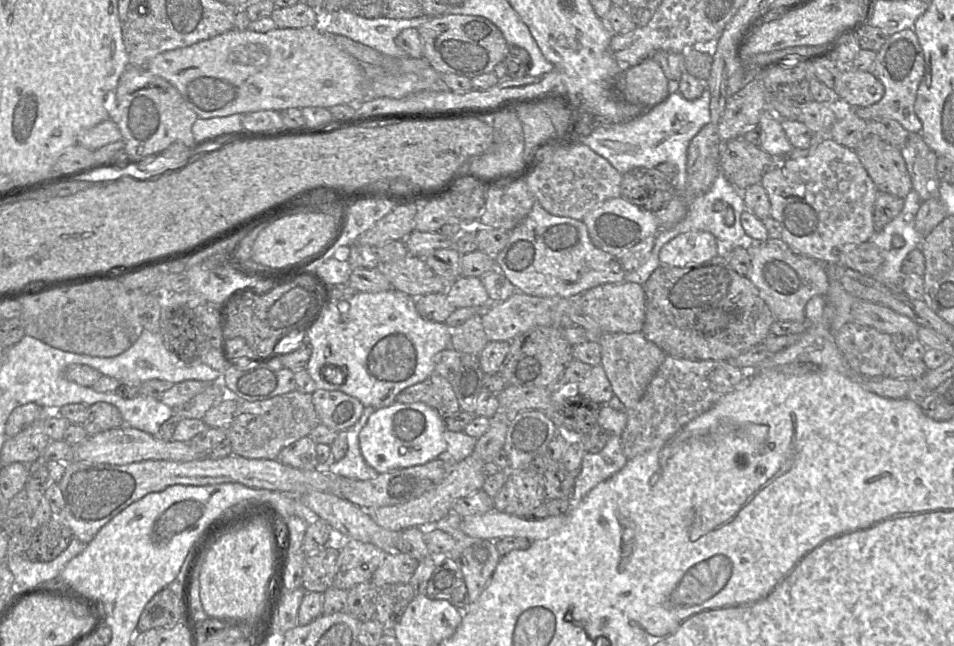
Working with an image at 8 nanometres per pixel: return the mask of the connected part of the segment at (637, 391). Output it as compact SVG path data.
M641 332L602 333L598 343L601 348L601 365L614 395L622 402L625 409L633 408L644 395L648 384L667 354L647 340Z

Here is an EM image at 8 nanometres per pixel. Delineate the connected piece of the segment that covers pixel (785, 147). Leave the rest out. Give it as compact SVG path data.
M772 110L762 112L758 126L761 129L760 148L775 158L785 158L793 149L782 126L781 120Z

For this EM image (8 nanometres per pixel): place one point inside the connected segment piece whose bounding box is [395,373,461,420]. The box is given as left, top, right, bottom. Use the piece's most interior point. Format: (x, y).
(436, 391)

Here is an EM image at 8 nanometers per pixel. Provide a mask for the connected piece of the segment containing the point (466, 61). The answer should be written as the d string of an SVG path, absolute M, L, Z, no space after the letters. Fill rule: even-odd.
M450 14L432 17L418 29L424 44L424 57L440 74L457 74L472 79L493 72L495 66L506 59L509 45L500 29L482 16Z

